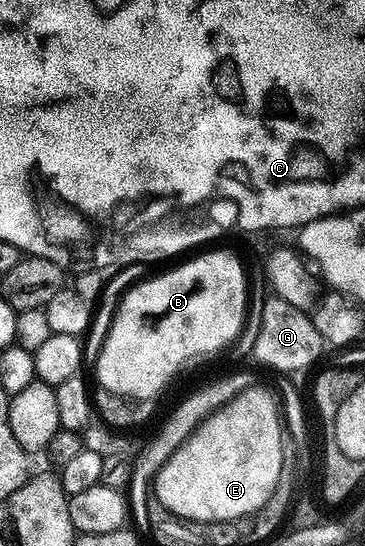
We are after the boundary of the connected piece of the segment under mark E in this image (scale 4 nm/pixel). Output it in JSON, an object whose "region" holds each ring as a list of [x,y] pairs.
{"region":[[[252,385],[202,420],[193,434],[162,465],[155,478],[156,502],[179,519],[195,521],[216,521],[225,519],[225,515],[254,514],[257,503],[269,495],[269,487],[273,487],[273,479],[277,479],[277,463],[281,463],[283,446],[283,441],[277,438],[277,431],[282,427],[283,419],[279,411],[277,415],[277,403],[272,393],[265,387]]]}

